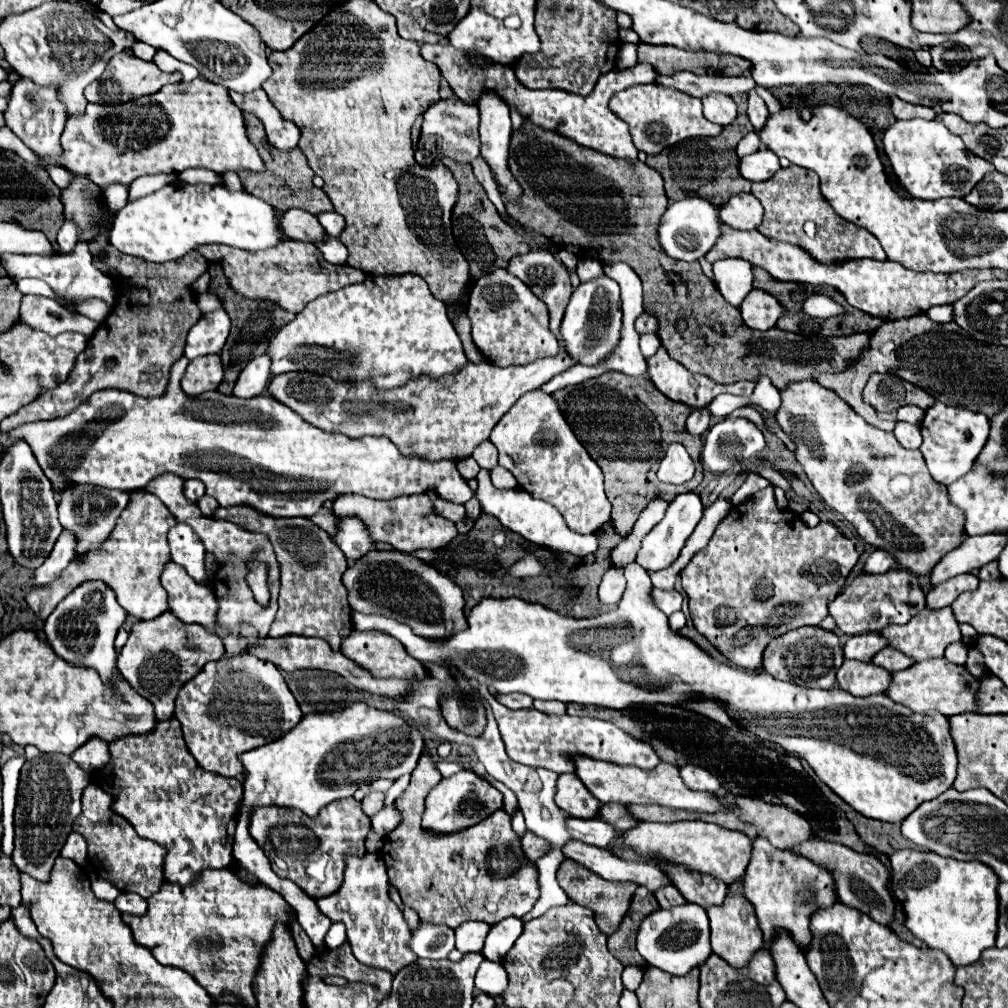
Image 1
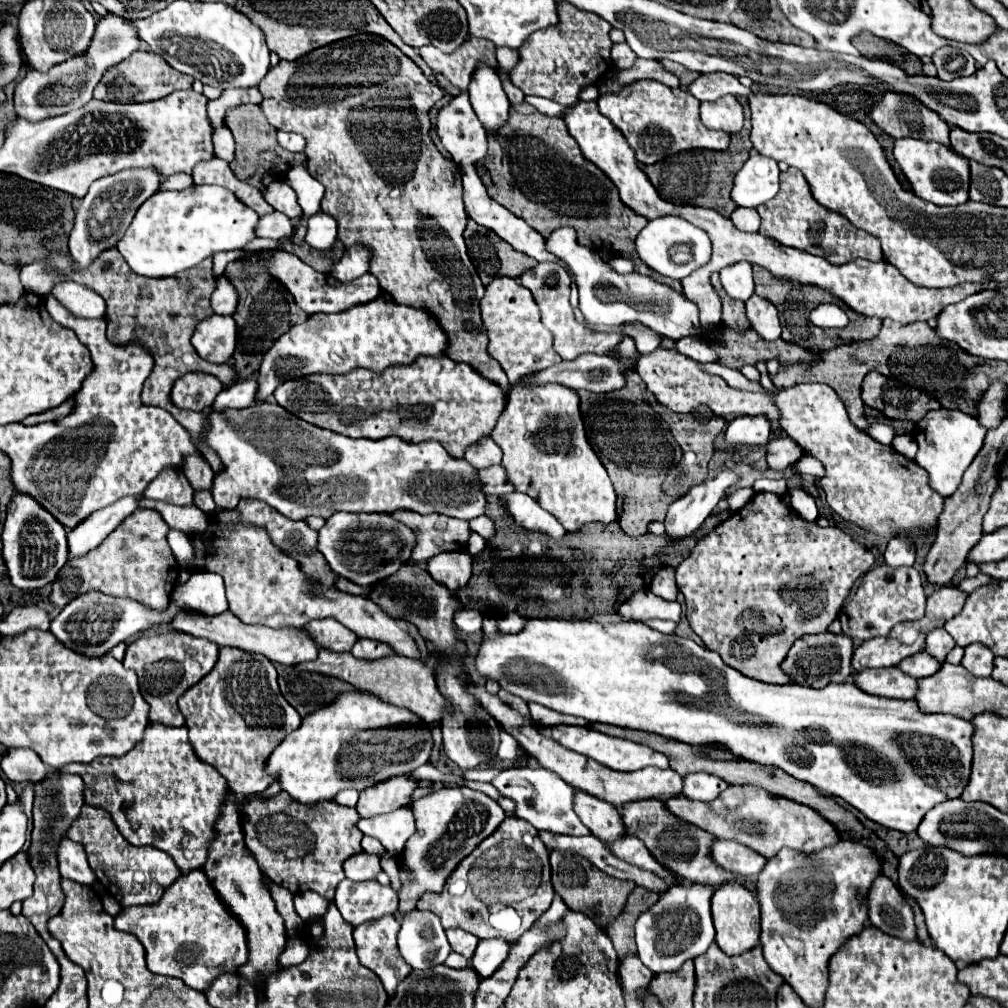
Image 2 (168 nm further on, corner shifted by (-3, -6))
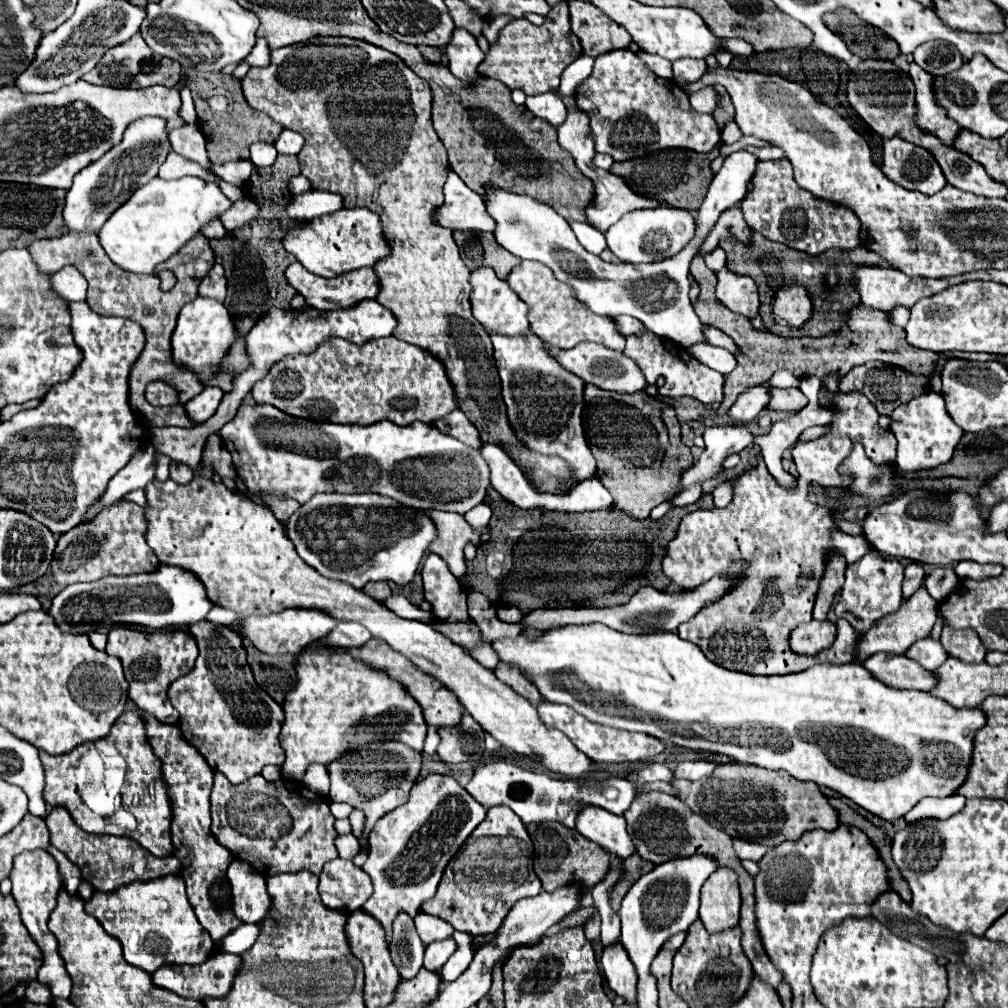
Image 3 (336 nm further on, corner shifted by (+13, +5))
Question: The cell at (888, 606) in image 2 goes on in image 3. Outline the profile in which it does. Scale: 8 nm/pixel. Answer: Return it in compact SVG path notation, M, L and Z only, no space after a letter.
M870 551L846 567L846 583L840 591L840 601L834 607L836 617L846 619L858 633L868 631L876 619L898 611L902 603L902 579L904 565L898 559L884 559L878 551Z

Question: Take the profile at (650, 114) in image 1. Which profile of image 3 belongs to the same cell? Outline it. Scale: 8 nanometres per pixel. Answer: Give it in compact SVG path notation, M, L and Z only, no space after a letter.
M616 49L616 51L608 51L604 55L600 55L594 63L594 71L588 77L586 83L582 83L578 87L576 93L576 105L582 111L592 111L590 115L590 127L596 139L596 151L598 153L608 153L614 157L614 161L628 161L628 159L636 159L642 157L650 151L658 151L658 149L694 149L694 151L702 151L708 153L712 151L716 145L720 145L720 131L718 125L714 121L712 115L702 115L696 113L690 103L688 103L688 95L676 87L676 83L666 81L656 77L632 51L628 49Z

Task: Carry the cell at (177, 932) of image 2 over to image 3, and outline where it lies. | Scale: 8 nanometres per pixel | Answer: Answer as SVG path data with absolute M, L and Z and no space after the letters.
M182 875L132 883L132 887L120 887L120 891L112 891L112 895L94 891L92 899L86 901L86 913L96 917L104 931L122 943L124 957L130 965L148 973L166 965L204 963L216 951L210 933L200 925L186 897Z

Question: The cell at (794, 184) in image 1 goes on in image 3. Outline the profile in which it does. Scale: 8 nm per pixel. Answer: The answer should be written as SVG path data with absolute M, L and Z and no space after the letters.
M788 159L760 161L752 185L754 189L742 201L742 213L750 229L762 233L766 239L808 255L820 255L828 249L854 249L860 245L860 219L848 207L816 199L798 187Z

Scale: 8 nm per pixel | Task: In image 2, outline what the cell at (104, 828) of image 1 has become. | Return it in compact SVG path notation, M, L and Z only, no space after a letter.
M84 806L78 818L68 828L66 836L84 846L90 868L96 874L98 882L110 896L114 896L120 902L120 906L154 904L162 898L164 890L180 878L178 866L172 862L172 858L168 858L168 854L152 846L136 848L130 842L126 842L118 828L112 824L112 818L102 808Z

